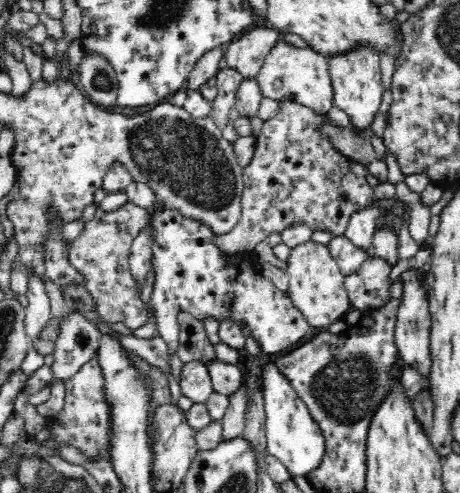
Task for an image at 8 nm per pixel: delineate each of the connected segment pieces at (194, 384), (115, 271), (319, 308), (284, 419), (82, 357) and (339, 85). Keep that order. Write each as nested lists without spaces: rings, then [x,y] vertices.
[[[192,360],[184,363],[184,369],[180,383],[182,394],[188,397],[192,403],[206,403],[206,400],[214,394],[211,375],[207,364],[200,360]]]
[[[130,201],[112,212],[106,212],[98,206],[70,246],[70,261],[86,275],[86,288],[92,295],[101,320],[107,324],[124,322],[130,330],[139,329],[148,320],[148,310],[140,297],[141,290],[128,259],[132,242],[147,221],[147,216],[147,209]]]
[[[308,240],[292,248],[287,262],[289,276],[288,294],[292,304],[308,321],[313,332],[328,329],[334,322],[345,320],[352,306],[345,287],[344,274],[338,263],[330,256],[327,246]]]
[[[274,364],[264,366],[261,378],[265,397],[267,452],[286,467],[291,477],[308,477],[322,465],[322,458],[326,456],[326,437],[304,400],[298,397],[293,386],[278,373]]]
[[[82,314],[62,316],[60,319],[62,327],[50,368],[54,379],[66,383],[97,353],[105,335]]]
[[[358,43],[341,53],[326,56],[328,72],[333,86],[333,101],[350,115],[352,127],[365,131],[372,122],[374,113],[381,103],[383,86],[379,52],[370,43]]]

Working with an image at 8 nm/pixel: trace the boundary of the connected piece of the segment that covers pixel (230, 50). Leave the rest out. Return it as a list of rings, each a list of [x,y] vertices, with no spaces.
[[[266,26],[252,28],[248,33],[225,46],[223,65],[239,72],[244,78],[255,79],[266,55],[281,38],[281,33]]]

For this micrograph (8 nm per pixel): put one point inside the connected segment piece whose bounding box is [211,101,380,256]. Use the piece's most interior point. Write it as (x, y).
(297, 176)

